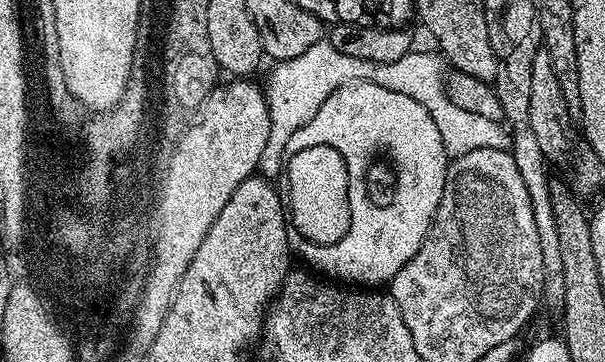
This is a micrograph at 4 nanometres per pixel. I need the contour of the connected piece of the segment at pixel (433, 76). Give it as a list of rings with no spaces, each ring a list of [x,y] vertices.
[[[330,40],[318,41],[298,61],[281,61],[274,66],[275,70],[267,77],[265,92],[271,130],[269,141],[265,143],[265,151],[259,160],[258,172],[268,179],[280,176],[283,167],[283,152],[285,143],[312,117],[315,111],[333,95],[342,85],[352,81],[372,81],[377,87],[389,87],[389,91],[397,91],[401,95],[409,95],[409,99],[417,99],[429,115],[433,115],[433,123],[437,123],[437,131],[441,131],[441,139],[448,154],[452,158],[465,155],[474,149],[506,149],[510,150],[513,140],[512,134],[500,122],[485,119],[482,115],[473,115],[473,111],[463,111],[449,99],[445,84],[444,62],[434,52],[418,53],[412,51],[401,55],[401,59],[393,63],[377,63],[369,59],[353,59],[337,47],[333,47]]]

